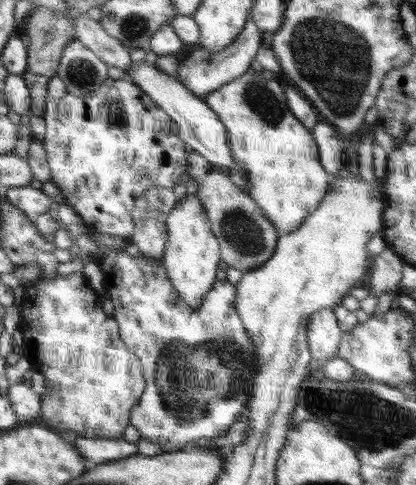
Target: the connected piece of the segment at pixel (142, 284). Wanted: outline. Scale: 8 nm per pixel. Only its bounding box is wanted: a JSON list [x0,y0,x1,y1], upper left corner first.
[92,245,256,453]

